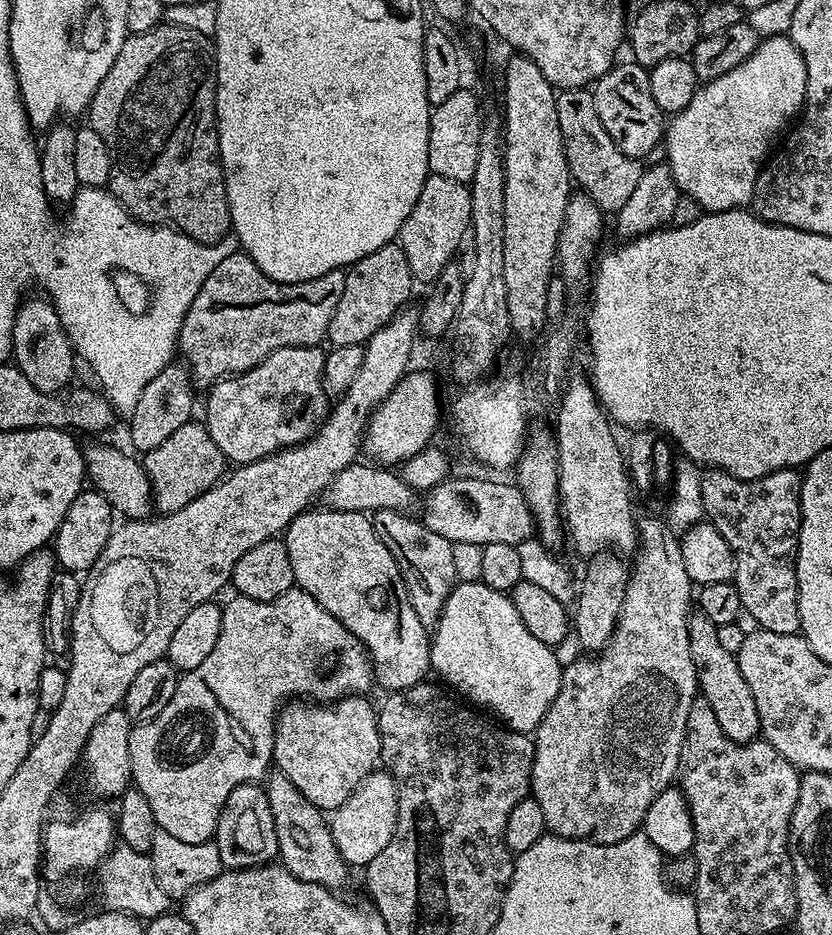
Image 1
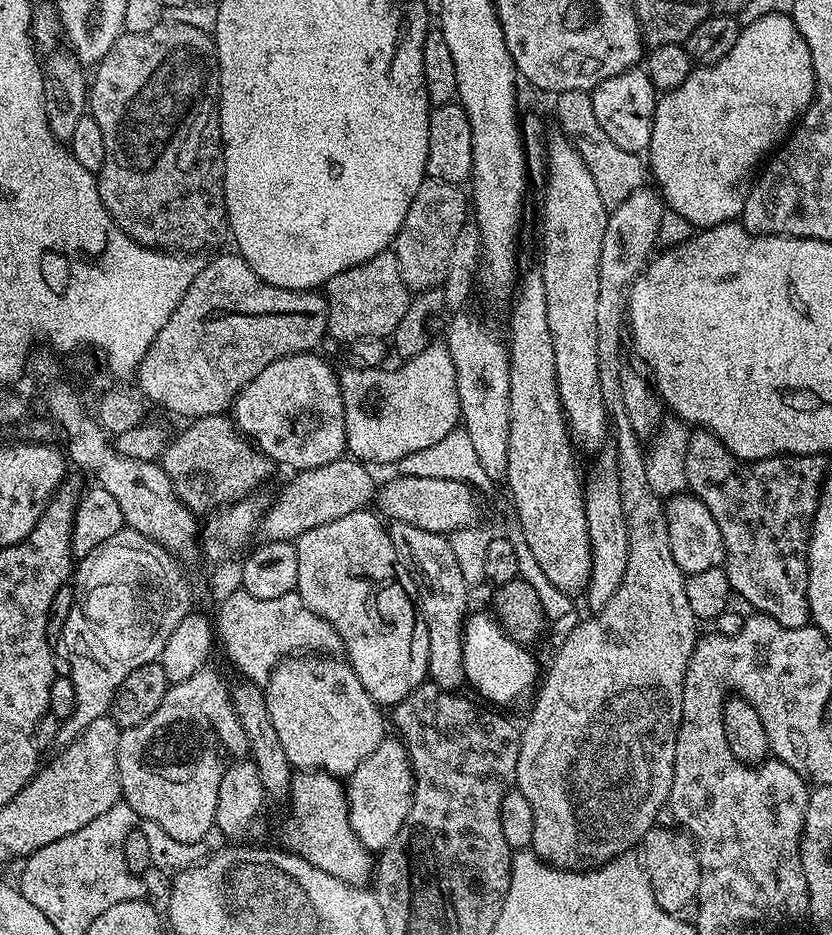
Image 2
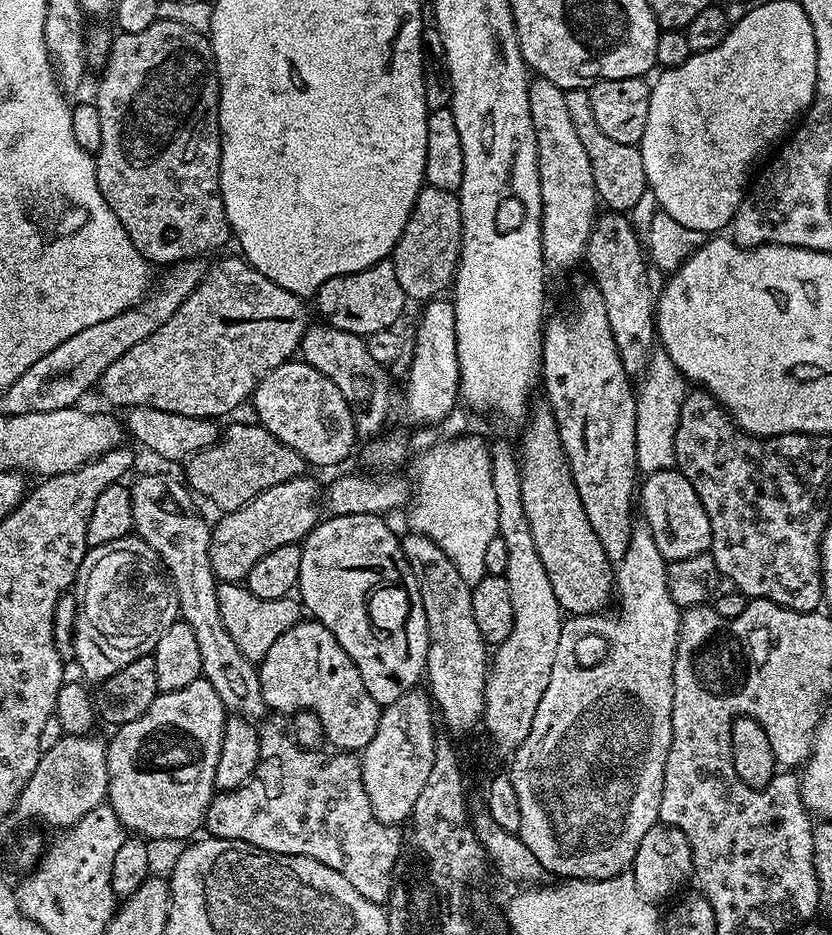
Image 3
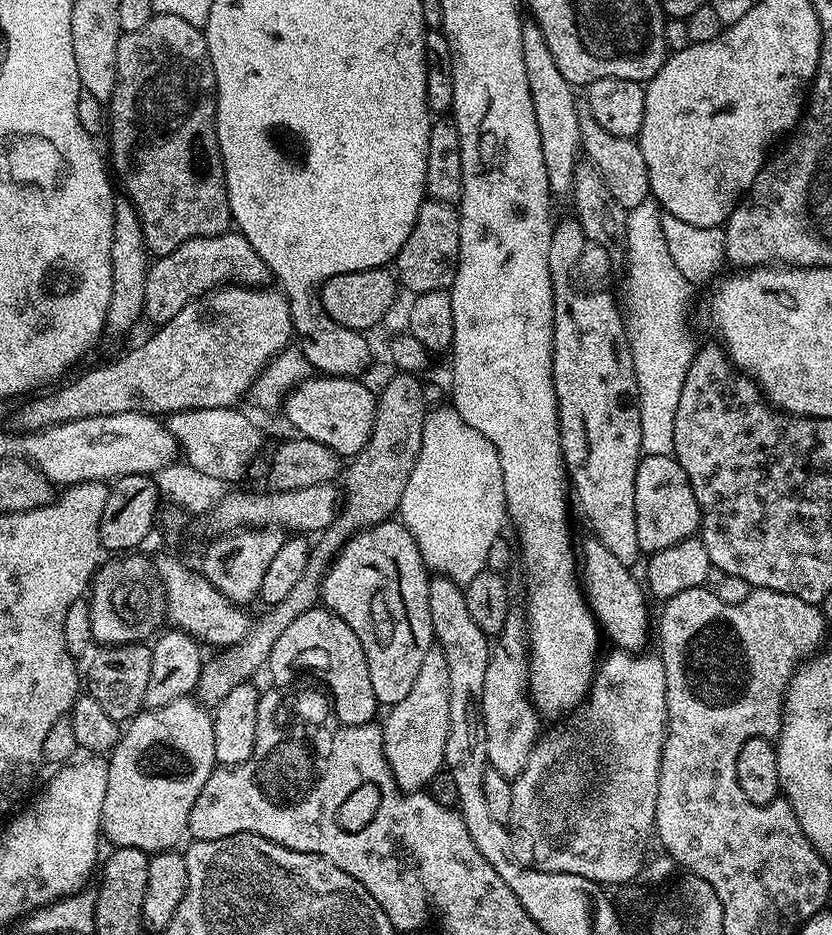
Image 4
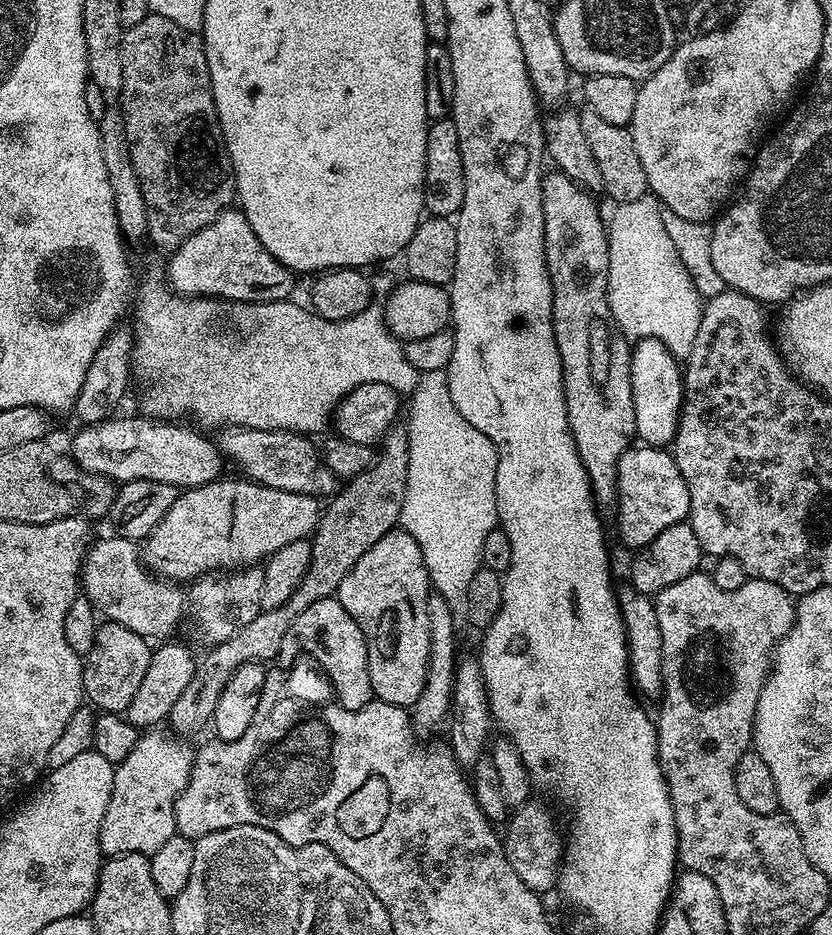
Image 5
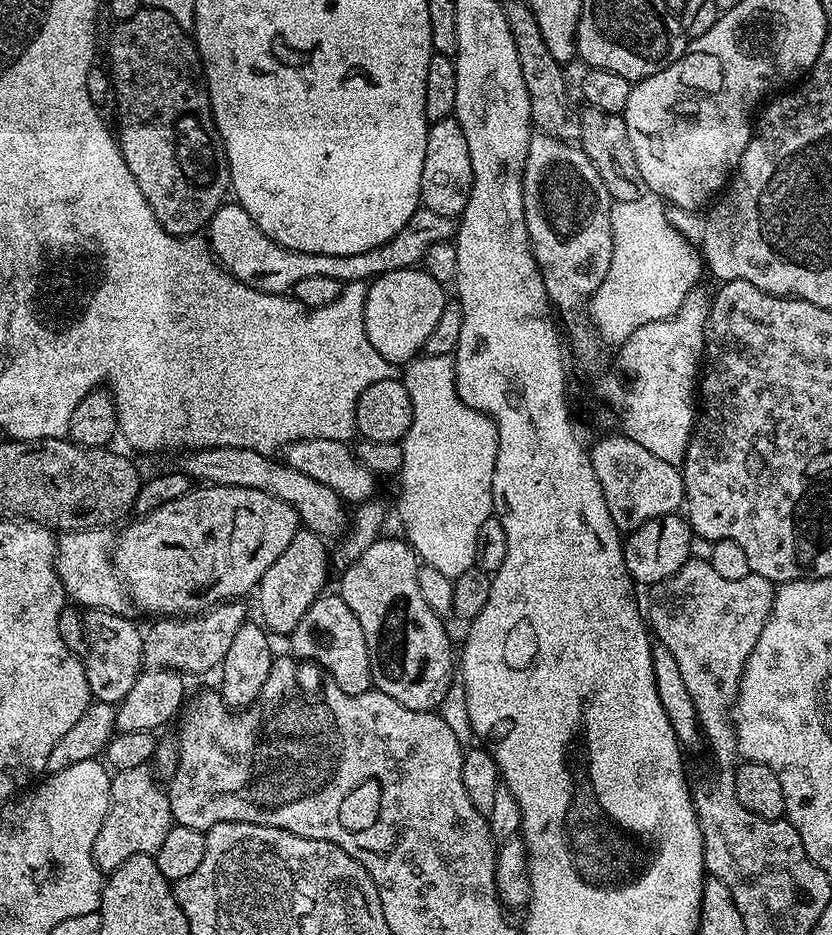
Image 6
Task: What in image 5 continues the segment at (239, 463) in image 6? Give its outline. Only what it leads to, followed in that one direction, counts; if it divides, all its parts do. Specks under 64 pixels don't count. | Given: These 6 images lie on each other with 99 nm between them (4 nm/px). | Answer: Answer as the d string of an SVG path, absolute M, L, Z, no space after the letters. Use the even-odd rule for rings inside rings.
M143 414L118 416L98 424L85 424L80 428L81 432L73 438L72 449L70 449L70 455L78 467L84 468L96 476L106 476L114 482L153 480L172 484L177 490L200 488L212 480L221 479L223 472L220 471L223 470L224 464L226 465L226 457L213 439L210 441L204 437L207 435L203 431L197 430L195 427L192 427L193 429L183 428L183 423L165 422Z

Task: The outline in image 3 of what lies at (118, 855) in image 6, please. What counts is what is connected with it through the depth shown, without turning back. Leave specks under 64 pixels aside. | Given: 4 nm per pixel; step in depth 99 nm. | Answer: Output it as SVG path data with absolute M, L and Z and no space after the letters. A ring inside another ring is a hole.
M201 678L182 690L160 692L141 717L126 722L112 732L112 741L109 739L106 744L109 774L106 803L113 808L129 833L149 841L188 842L197 835L196 831L204 828L204 816L217 791L216 767L218 754L222 754L225 719L224 703L210 682Z

